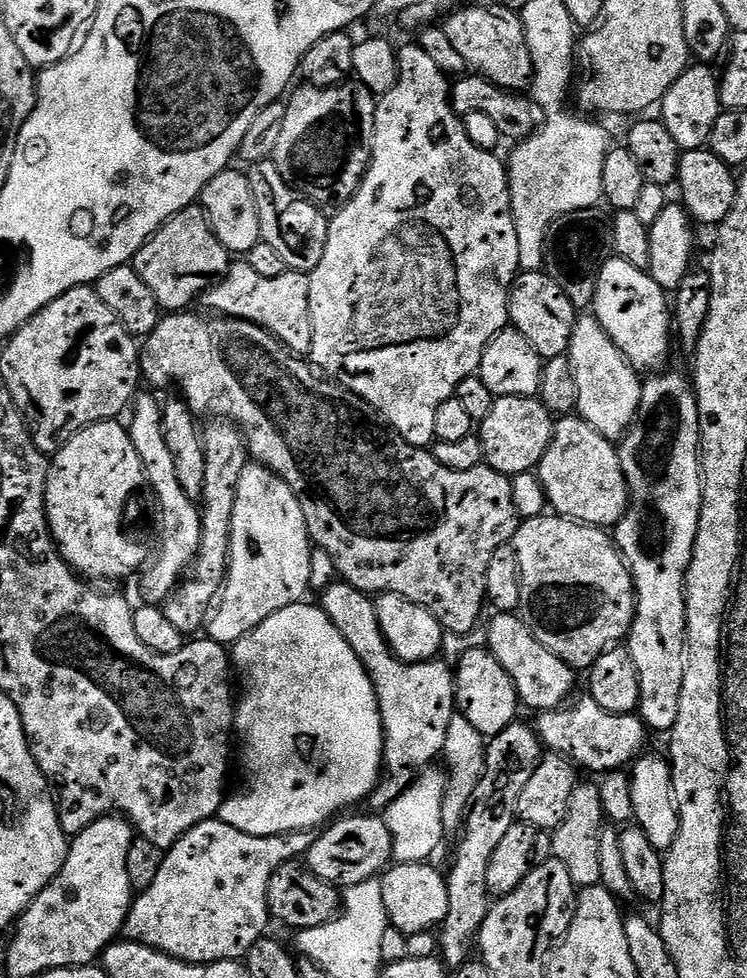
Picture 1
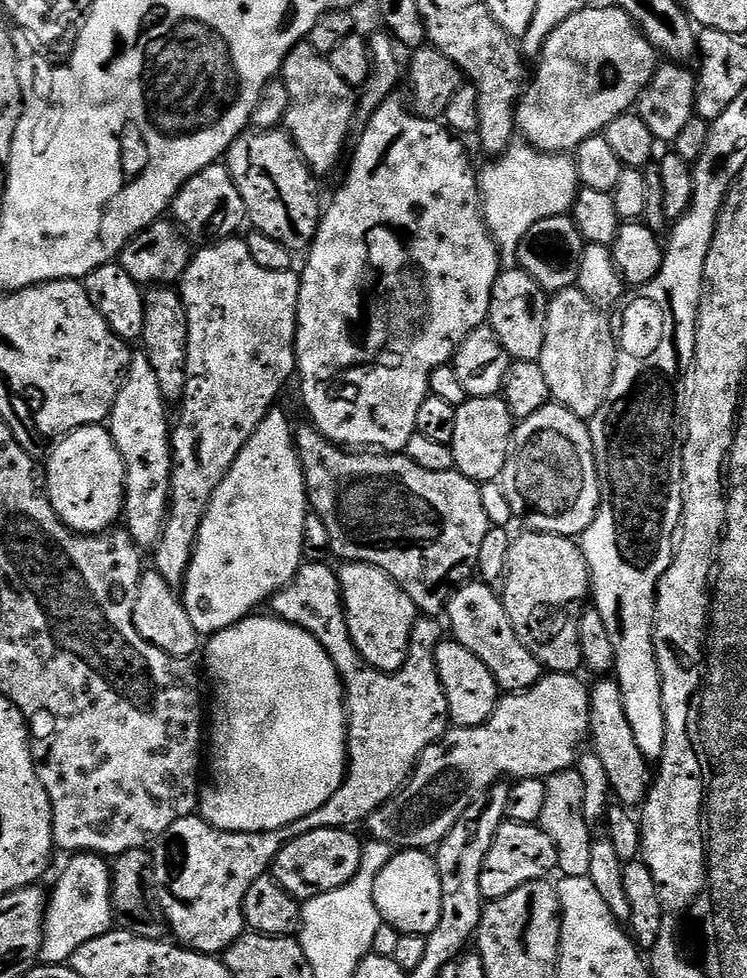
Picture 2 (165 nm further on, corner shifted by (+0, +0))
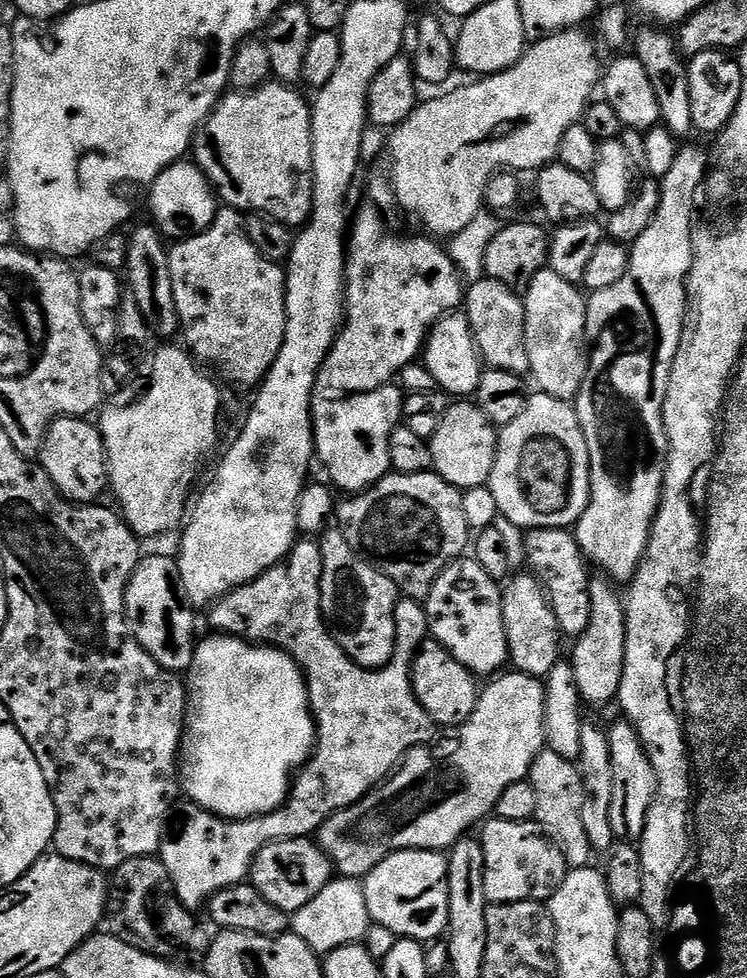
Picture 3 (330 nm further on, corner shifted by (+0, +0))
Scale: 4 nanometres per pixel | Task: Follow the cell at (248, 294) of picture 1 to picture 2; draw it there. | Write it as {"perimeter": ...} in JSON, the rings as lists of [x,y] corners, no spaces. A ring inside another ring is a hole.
{"perimeter":[[[233,238],[230,240],[217,240],[193,255],[178,284],[178,291],[186,306],[186,318],[188,319],[188,353],[186,354],[186,390],[184,399],[179,405],[180,417],[175,417],[174,427],[172,428],[172,485],[170,486],[170,496],[168,497],[168,516],[164,519],[164,529],[160,532],[160,541],[156,543],[154,551],[151,553],[154,563],[154,571],[162,574],[170,587],[177,590],[183,589],[184,579],[190,570],[192,555],[196,549],[196,539],[198,530],[202,526],[202,518],[210,506],[212,496],[218,490],[222,478],[230,470],[230,466],[238,458],[238,454],[250,442],[254,430],[266,419],[269,412],[273,411],[276,399],[280,396],[280,391],[284,388],[284,383],[288,379],[297,375],[296,370],[296,323],[298,322],[298,294],[300,293],[300,278],[295,271],[279,272],[278,270],[266,270],[263,266],[258,266],[254,258],[250,258],[248,241],[244,238]]]}

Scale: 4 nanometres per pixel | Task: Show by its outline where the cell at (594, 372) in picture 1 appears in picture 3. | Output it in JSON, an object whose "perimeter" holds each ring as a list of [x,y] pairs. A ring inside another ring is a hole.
{"perimeter":[[[545,270],[528,283],[523,293],[526,310],[526,354],[530,354],[528,372],[535,387],[559,400],[575,401],[588,373],[586,345],[586,296],[577,285],[566,282],[557,272]]]}

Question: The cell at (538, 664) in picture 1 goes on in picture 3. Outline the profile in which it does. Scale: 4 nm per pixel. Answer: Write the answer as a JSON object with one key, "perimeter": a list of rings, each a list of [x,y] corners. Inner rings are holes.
{"perimeter":[[[461,558],[449,564],[434,582],[423,606],[428,615],[431,639],[446,646],[446,650],[450,650],[473,676],[492,678],[509,667],[502,588],[497,580],[486,574],[486,570],[482,570],[476,559]]]}

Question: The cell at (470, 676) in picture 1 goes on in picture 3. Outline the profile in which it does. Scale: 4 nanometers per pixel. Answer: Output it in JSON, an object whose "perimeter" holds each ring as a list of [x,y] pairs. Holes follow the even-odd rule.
{"perimeter":[[[431,638],[425,640],[412,660],[412,689],[433,725],[440,727],[441,724],[444,730],[465,724],[470,714],[474,714],[481,694],[477,677],[466,670],[466,666],[462,666],[462,662],[458,662],[458,658],[454,658],[454,654],[446,650],[446,646]]]}

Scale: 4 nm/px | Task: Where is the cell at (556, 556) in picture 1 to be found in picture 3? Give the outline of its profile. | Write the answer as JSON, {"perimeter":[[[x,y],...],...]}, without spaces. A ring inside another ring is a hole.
{"perimeter":[[[513,575],[502,592],[508,655],[511,667],[515,671],[544,678],[554,665],[561,663],[562,633],[558,626],[558,618],[548,604],[548,593],[545,592],[543,584],[535,575],[527,575]]]}

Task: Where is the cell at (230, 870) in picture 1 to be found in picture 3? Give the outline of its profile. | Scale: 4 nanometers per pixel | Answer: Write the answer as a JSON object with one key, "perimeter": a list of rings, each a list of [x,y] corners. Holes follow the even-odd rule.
{"perimeter":[[[300,538],[293,544],[285,560],[250,583],[235,588],[230,595],[223,596],[207,609],[208,624],[213,633],[275,646],[296,659],[308,681],[308,699],[312,701],[317,742],[312,755],[308,757],[308,763],[295,777],[288,801],[270,814],[253,816],[250,820],[224,820],[191,802],[173,807],[168,823],[164,825],[158,858],[170,874],[177,898],[193,910],[203,909],[210,897],[223,888],[245,883],[252,870],[252,859],[264,849],[264,845],[274,844],[278,840],[299,840],[319,833],[321,826],[333,814],[354,806],[365,794],[389,779],[407,752],[431,741],[428,739],[432,736],[434,725],[412,689],[412,660],[430,636],[428,615],[423,603],[411,598],[403,601],[402,631],[397,635],[396,652],[391,662],[384,668],[363,668],[346,655],[328,631],[328,624],[320,609],[321,578],[322,550],[319,543],[312,538]]]}

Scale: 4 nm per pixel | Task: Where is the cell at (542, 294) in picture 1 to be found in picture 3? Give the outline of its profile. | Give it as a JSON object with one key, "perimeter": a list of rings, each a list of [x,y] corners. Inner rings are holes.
{"perimeter":[[[473,280],[467,285],[462,308],[468,314],[481,361],[488,368],[524,376],[530,366],[530,354],[526,354],[526,310],[523,295],[501,280]]]}

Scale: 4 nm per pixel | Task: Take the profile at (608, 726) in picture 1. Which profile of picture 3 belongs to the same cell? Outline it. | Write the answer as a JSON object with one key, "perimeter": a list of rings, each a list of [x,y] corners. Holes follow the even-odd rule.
{"perimeter":[[[505,671],[483,685],[474,714],[465,724],[451,729],[436,749],[412,748],[391,777],[365,794],[354,806],[336,812],[318,833],[318,843],[332,860],[333,869],[344,878],[363,878],[390,854],[421,848],[424,852],[451,849],[465,839],[472,827],[495,813],[498,798],[514,782],[528,780],[540,752],[545,751],[544,719],[546,694],[544,680],[525,672]]]}

